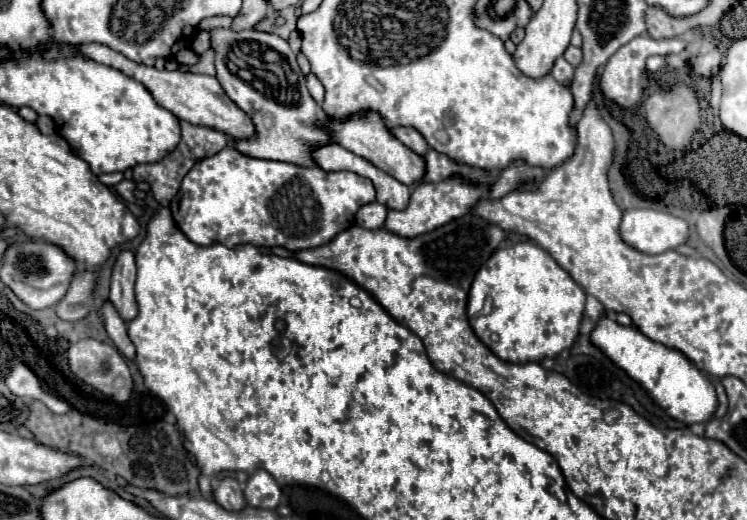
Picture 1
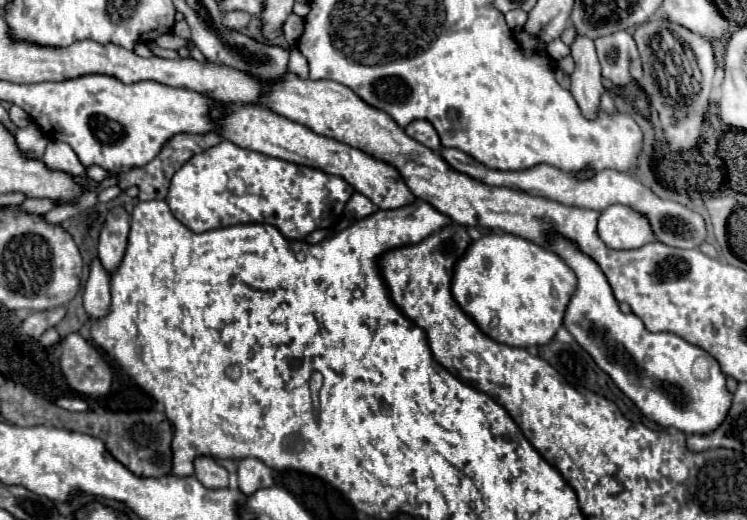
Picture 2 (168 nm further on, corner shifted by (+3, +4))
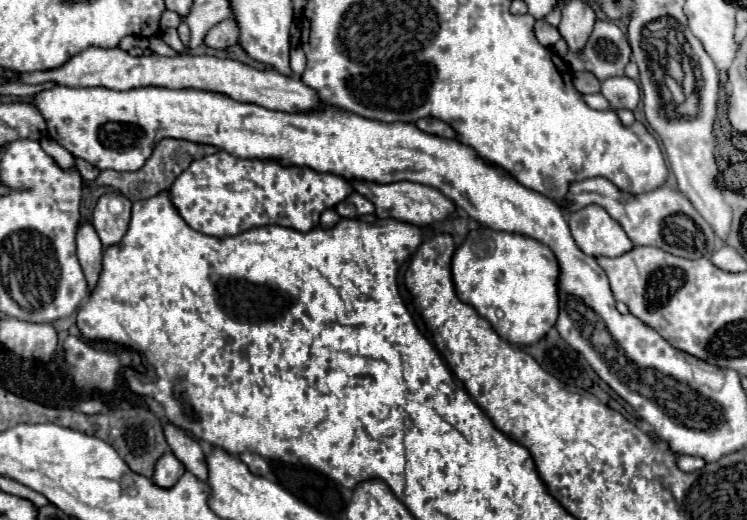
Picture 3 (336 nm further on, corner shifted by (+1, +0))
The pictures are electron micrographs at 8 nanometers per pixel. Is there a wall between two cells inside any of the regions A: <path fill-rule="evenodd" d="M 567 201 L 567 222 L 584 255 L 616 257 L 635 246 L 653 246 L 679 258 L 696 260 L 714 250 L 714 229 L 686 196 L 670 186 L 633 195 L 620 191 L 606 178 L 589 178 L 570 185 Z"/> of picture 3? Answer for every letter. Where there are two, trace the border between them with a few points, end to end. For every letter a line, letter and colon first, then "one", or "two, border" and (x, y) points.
A: two, border (568, 212), (588, 203), (599, 205), (619, 225), (633, 246)

